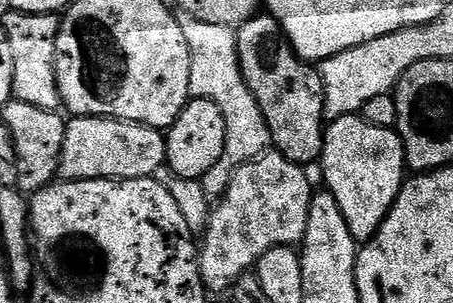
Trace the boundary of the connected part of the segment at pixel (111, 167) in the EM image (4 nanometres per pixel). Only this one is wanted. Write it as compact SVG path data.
M73 117L66 124L60 176L67 181L91 179L120 179L153 177L156 169L166 164L166 134L160 129L136 125L130 121L116 121L110 117Z

